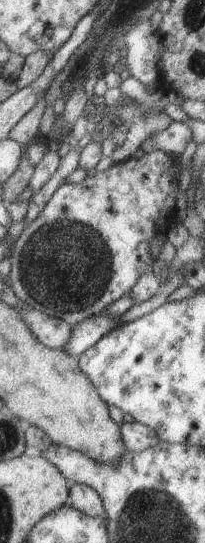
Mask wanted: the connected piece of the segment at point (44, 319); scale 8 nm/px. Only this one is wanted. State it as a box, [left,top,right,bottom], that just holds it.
[17,308,72,349]

